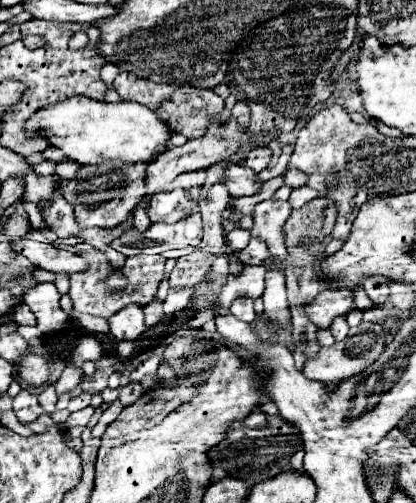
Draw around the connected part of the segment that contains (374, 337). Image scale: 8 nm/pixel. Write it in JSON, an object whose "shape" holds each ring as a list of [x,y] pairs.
{"shape":[[[361,322],[359,326],[349,330],[345,340],[335,342],[329,348],[321,348],[315,358],[307,360],[305,362],[305,376],[311,378],[311,380],[321,380],[325,384],[339,382],[339,380],[351,378],[351,376],[367,370],[379,358],[379,354],[383,350],[385,350],[385,330],[383,330],[383,326],[375,324],[375,322]]]}

